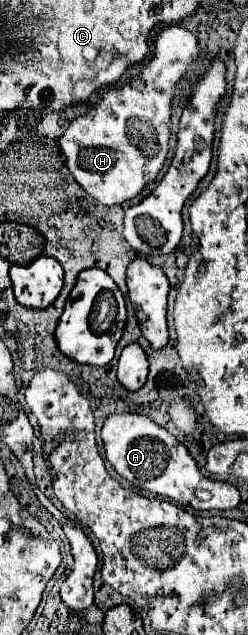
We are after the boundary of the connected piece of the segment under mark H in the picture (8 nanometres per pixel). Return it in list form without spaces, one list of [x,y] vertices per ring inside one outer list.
[[[179,25],[165,27],[155,39],[155,55],[147,67],[121,89],[107,91],[101,101],[83,117],[71,121],[69,129],[59,139],[61,151],[67,157],[67,167],[75,181],[87,191],[91,199],[101,205],[121,205],[135,199],[147,187],[147,173],[159,173],[167,159],[169,139],[171,139],[171,103],[175,87],[189,69],[189,65],[199,57],[199,43],[195,35]]]

